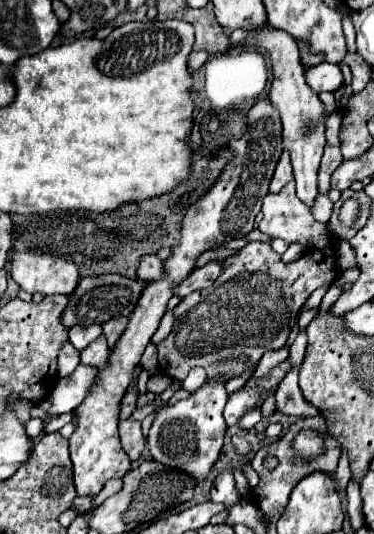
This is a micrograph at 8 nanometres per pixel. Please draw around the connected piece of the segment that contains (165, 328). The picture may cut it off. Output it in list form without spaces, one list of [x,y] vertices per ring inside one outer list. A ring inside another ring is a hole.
[[[169,309],[167,313],[165,313],[165,317],[161,319],[161,325],[159,325],[159,329],[157,329],[157,333],[153,335],[153,343],[159,343],[159,341],[163,341],[169,333],[171,333],[171,329],[173,329],[173,323],[175,323],[175,317],[173,317],[173,311]]]

